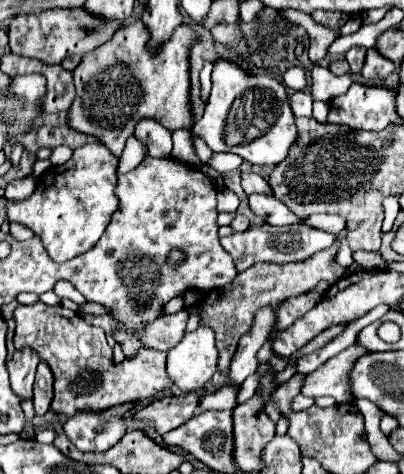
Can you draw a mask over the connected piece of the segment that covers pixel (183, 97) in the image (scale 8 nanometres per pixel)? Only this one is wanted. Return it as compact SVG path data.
M137 20L117 30L103 46L87 52L75 68L77 96L69 108L69 126L77 132L97 136L111 152L121 156L127 138L133 134L137 120L159 120L167 130L189 128L189 44L193 32L179 26L175 36L159 50L159 56L147 52L147 30Z

